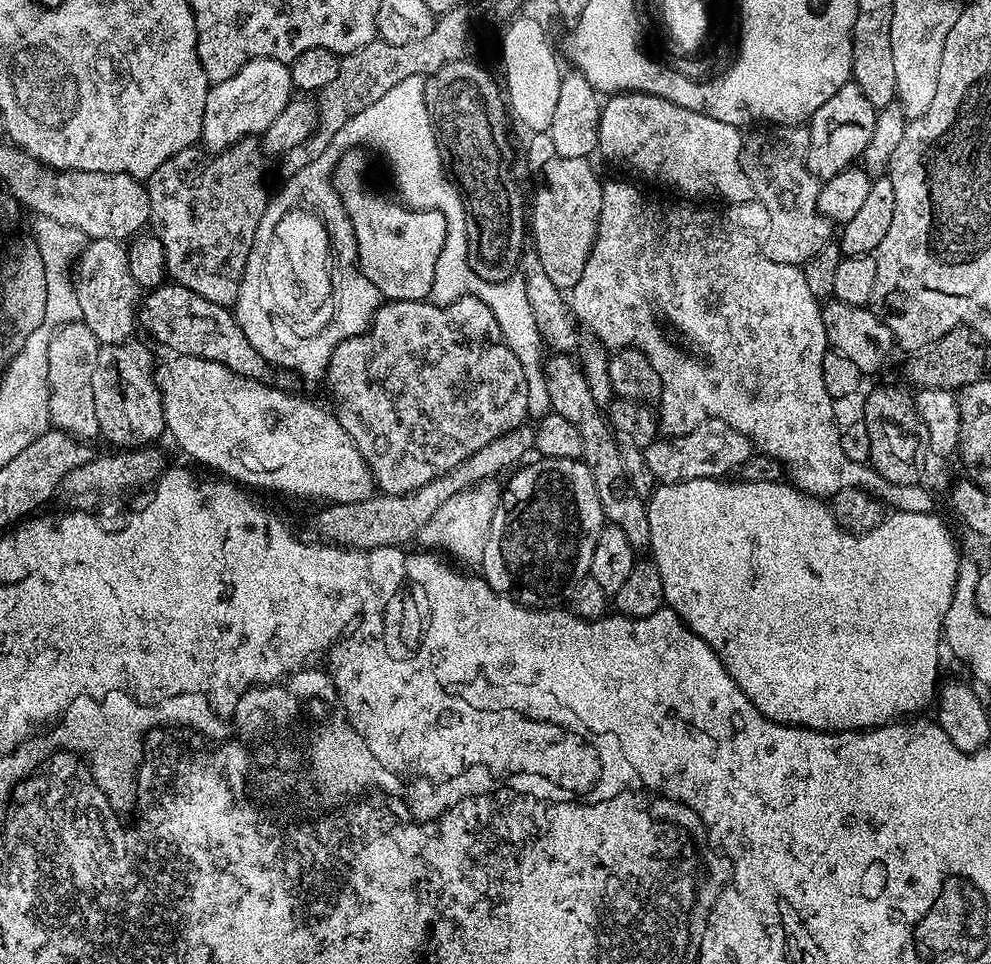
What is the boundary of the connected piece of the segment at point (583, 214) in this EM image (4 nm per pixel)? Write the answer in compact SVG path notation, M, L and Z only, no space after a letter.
M554 156L544 164L542 175L544 185L536 192L532 200L532 212L530 208L530 240L534 243L534 250L538 254L538 262L542 262L542 270L550 277L550 282L561 290L571 290L582 278L582 270L588 261L588 255L596 241L596 227L600 221L602 210L602 190L604 189L601 177L596 177L592 169L593 161L588 158L562 158Z

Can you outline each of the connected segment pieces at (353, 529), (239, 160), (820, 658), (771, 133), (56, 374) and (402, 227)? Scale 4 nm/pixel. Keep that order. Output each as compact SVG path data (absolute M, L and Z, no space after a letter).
M521 426L494 438L494 442L488 442L486 446L482 446L482 450L470 454L466 462L462 462L454 470L439 476L434 482L426 482L426 486L418 486L416 492L407 492L397 496L373 494L366 497L365 500L349 504L325 503L321 507L324 509L309 522L309 534L307 535L315 538L321 544L330 544L349 550L399 548L411 545L408 543L419 537L426 522L430 522L430 518L434 518L434 514L438 514L441 506L450 498L454 498L454 494L475 487L478 483L489 481L497 477L498 472L508 467L511 469L525 459L523 456L528 451L530 453L533 451L535 442L535 431L531 427Z
M249 138L247 140L240 140L237 144L231 144L226 150L212 155L205 154L196 146L187 148L178 154L174 154L170 158L166 158L166 162L162 162L162 166L158 166L158 170L154 170L154 174L147 177L146 187L148 197L150 198L148 224L156 220L156 227L151 229L150 232L151 235L156 235L157 232L160 232L159 236L157 236L158 242L162 242L164 253L166 254L166 266L168 267L171 279L175 283L194 290L194 294L202 294L202 298L206 298L215 304L223 304L225 306L235 305L238 294L240 293L240 283L244 281L244 267L248 261L252 243L256 235L261 231L262 225L265 223L264 211L269 211L270 208L270 192L267 192L268 184L264 181L268 176L268 164L270 164L269 157L264 155L260 147L259 139Z
M724 478L714 480L691 480L681 484L660 484L653 488L651 496L647 497L648 521L650 522L650 556L658 566L658 574L662 574L662 586L664 587L664 602L667 607L680 615L680 619L687 624L688 628L698 634L714 650L714 654L722 662L724 669L734 678L734 682L750 698L753 706L759 710L767 720L773 720L779 724L792 724L795 728L813 728L816 732L858 732L870 728L880 728L884 724L891 724L901 718L911 717L913 714L920 714L924 707L931 705L936 699L938 691L938 679L936 671L940 668L940 648L942 652L942 629L944 627L944 615L952 601L952 592L956 588L956 577L960 575L962 556L956 553L956 544L948 533L948 528L936 517L935 511L930 512L897 512L885 515L884 521L874 530L870 530L861 536L853 532L844 532L838 526L836 519L832 517L832 509L823 499L813 498L806 492L788 482L748 482L740 480L736 484L727 484L729 481Z
M777 124L764 126L761 132L752 132L743 137L740 146L740 161L744 167L746 178L750 178L750 186L755 199L768 211L768 230L763 233L762 247L766 258L779 264L794 264L802 266L808 260L813 260L826 247L834 236L834 225L820 212L818 194L821 181L810 174L808 169L808 147L810 134L807 127L794 124Z
M66 322L55 329L50 342L50 424L53 429L70 434L76 440L92 442L100 436L98 414L94 414L94 369L101 343L94 338L90 326L83 322L75 323Z
M346 153L334 173L336 192L352 223L356 239L356 262L385 301L428 300L434 286L434 270L444 255L446 218L440 212L417 212L391 195L383 196L368 185L365 153Z

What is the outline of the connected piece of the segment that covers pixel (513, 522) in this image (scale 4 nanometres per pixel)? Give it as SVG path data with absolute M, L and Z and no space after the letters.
M536 458L533 464L527 464L517 467L508 485L503 485L498 510L494 510L494 522L490 522L490 534L486 538L482 579L494 591L511 594L527 607L542 609L567 601L589 575L594 545L606 521L602 502L598 502L598 490L594 490L594 478L583 459Z

